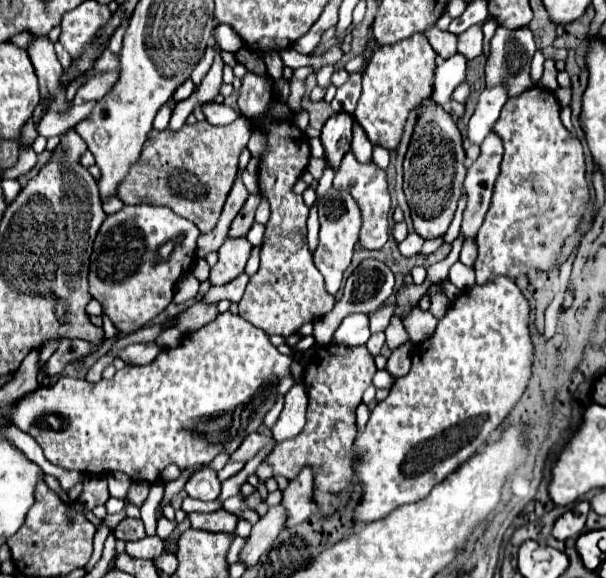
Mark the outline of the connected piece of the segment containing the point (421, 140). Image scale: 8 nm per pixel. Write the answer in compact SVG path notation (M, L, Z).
M430 97L418 105L418 121L404 157L404 193L412 211L414 231L424 239L444 235L456 213L462 181L466 177L466 153L462 143L462 133L444 105L434 105Z

